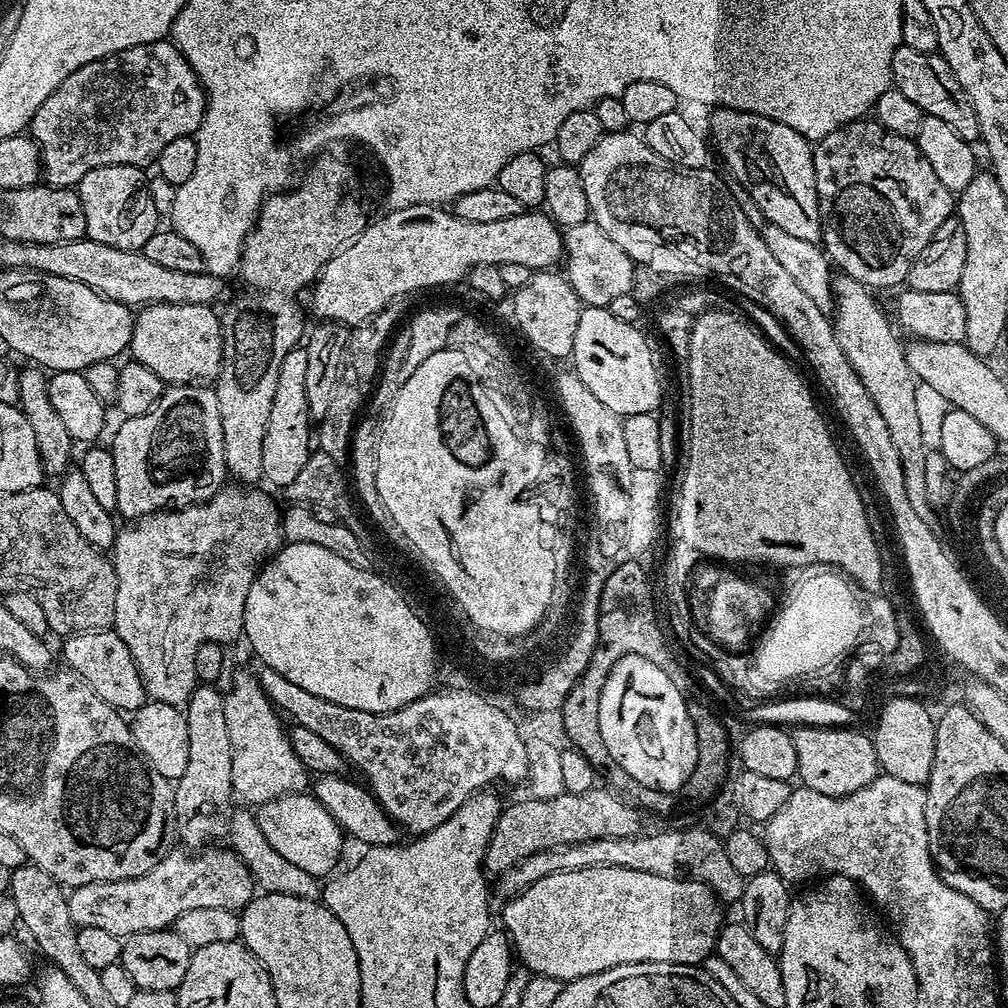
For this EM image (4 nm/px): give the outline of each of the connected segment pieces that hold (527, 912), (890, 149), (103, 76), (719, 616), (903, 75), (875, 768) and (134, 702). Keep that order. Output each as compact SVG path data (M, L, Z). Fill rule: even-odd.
M593 864L591 866L579 866L569 872L552 872L549 876L540 876L521 896L516 896L504 908L503 931L512 942L515 955L519 963L529 969L537 977L547 977L549 981L567 982L576 980L579 976L598 974L602 970L610 970L614 966L633 964L634 962L670 962L671 964L699 965L708 956L713 955L716 946L716 936L720 933L722 919L720 920L721 901L715 892L701 880L695 878L683 878L679 875L663 876L662 874L650 874L642 870L630 870L626 866L606 866L605 864Z
M875 118L851 120L815 141L812 161L820 203L822 247L829 261L843 275L854 278L869 290L903 285L918 254L926 250L936 231L954 212L954 194L942 186L915 139L886 130Z
M156 40L152 44L139 44L138 46L130 46L126 50L116 53L115 56L107 56L104 60L96 60L92 64L82 66L78 70L74 70L74 74L70 74L63 82L54 90L54 94L50 94L50 98L46 98L46 102L42 102L42 106L38 106L38 110L34 114L30 125L30 135L36 142L37 148L40 150L40 171L42 180L47 187L50 188L72 188L79 185L80 180L89 170L98 166L114 166L115 164L129 164L135 168L151 165L158 158L158 154L162 154L169 142L174 142L174 138L179 136L192 136L200 128L200 123L204 117L204 106L206 97L204 88L200 85L199 78L196 77L196 71L189 66L188 60L181 54L175 43L165 42L164 40Z
M705 564L695 567L689 573L686 586L686 605L689 617L697 631L717 645L736 650L749 643L753 634L763 627L771 615L774 598L771 592L760 584L754 584L718 564ZM770 612L770 614L769 614ZM747 642L747 643L746 643ZM746 643L746 644L744 644Z
M901 44L898 50L894 50L892 83L898 90L902 90L902 94L906 94L906 98L910 98L923 110L925 116L939 118L941 122L946 122L946 126L954 126L958 138L969 142L980 140L978 114L974 114L970 98L964 93L962 86L958 86L943 56L936 52L922 54L918 50L910 50L910 46Z
M800 726L792 732L794 754L798 754L798 780L810 790L827 796L845 796L862 790L881 771L871 735L863 736L852 726Z
M114 630L98 632L77 632L63 641L64 660L67 667L75 672L83 683L86 683L114 709L124 714L131 714L145 703L146 693L132 655L122 638Z

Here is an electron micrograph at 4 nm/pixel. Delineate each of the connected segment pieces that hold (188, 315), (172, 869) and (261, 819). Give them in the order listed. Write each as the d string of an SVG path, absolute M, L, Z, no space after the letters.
M150 304L141 307L132 321L131 359L154 370L154 374L158 374L168 386L215 381L224 357L224 326L218 312L216 316L216 310L206 304Z
M172 852L167 856L167 854L161 855L157 859L156 864L147 872L142 874L138 878L126 878L125 880L111 880L110 882L90 882L86 886L78 886L77 888L71 889L67 893L67 899L70 910L70 918L73 920L77 929L89 928L90 926L98 926L98 930L107 930L108 933L114 934L121 938L127 938L138 934L139 932L153 932L159 928L168 928L169 926L175 925L176 919L185 914L188 910L197 910L202 906L222 906L223 908L230 908L233 910L242 910L247 904L252 901L254 895L254 881L250 870L245 866L243 859L231 856L228 852L204 852L200 857L187 856L184 852Z
M315 795L280 796L259 805L257 812L260 812L256 816L259 835L264 836L266 842L286 858L286 862L294 862L298 870L306 870L306 874L317 878L327 877L333 871L331 868L344 848L346 836L340 823L328 813L326 806L317 802Z

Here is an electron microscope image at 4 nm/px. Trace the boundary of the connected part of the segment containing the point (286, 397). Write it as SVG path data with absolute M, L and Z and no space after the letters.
M298 346L286 354L282 362L282 370L278 370L278 390L274 390L274 406L270 406L270 422L266 422L266 438L262 438L262 470L263 479L269 480L274 487L280 490L287 489L294 478L298 478L302 466L306 466L310 455L308 443L314 440L314 421L308 403L306 402L306 358L308 349L304 346Z

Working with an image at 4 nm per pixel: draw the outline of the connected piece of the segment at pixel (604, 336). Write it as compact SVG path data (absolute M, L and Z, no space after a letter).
M585 307L578 318L578 334L574 334L571 367L586 382L590 394L621 418L656 412L662 404L660 372L652 348L640 330L635 324L614 318L607 308Z

